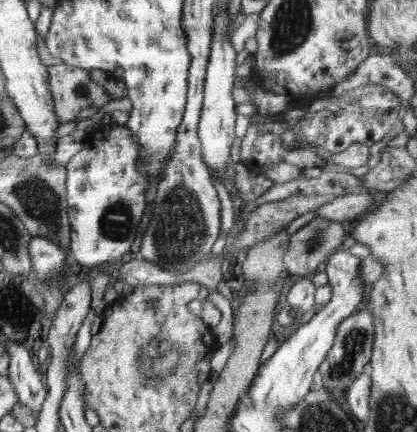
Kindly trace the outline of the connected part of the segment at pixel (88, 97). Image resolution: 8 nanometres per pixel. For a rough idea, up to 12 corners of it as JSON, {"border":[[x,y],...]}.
{"border":[[47,67],[60,126],[87,107],[101,108],[112,95],[89,70]]}

